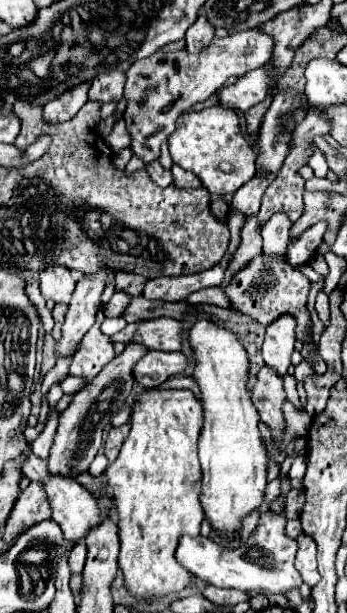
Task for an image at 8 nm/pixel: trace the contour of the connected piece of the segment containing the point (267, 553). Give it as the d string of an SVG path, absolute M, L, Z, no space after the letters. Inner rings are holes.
M272 510L260 512L256 528L250 532L248 540L236 548L216 544L208 536L198 536L198 538L182 536L176 548L176 560L194 576L218 588L286 594L290 588L300 588L304 582L294 566L298 544L294 538L286 534L286 522L288 520L284 514L274 514Z

